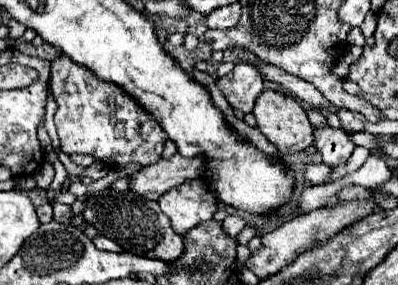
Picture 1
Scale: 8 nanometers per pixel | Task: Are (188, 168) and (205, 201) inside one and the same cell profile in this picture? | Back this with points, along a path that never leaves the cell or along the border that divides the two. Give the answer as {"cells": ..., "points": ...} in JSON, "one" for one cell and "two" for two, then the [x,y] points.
{"cells":"two","points":[[158,202],[158,199],[164,193],[166,193],[166,191],[172,189],[172,187],[177,187],[178,185],[185,183],[187,180],[201,178]]}

